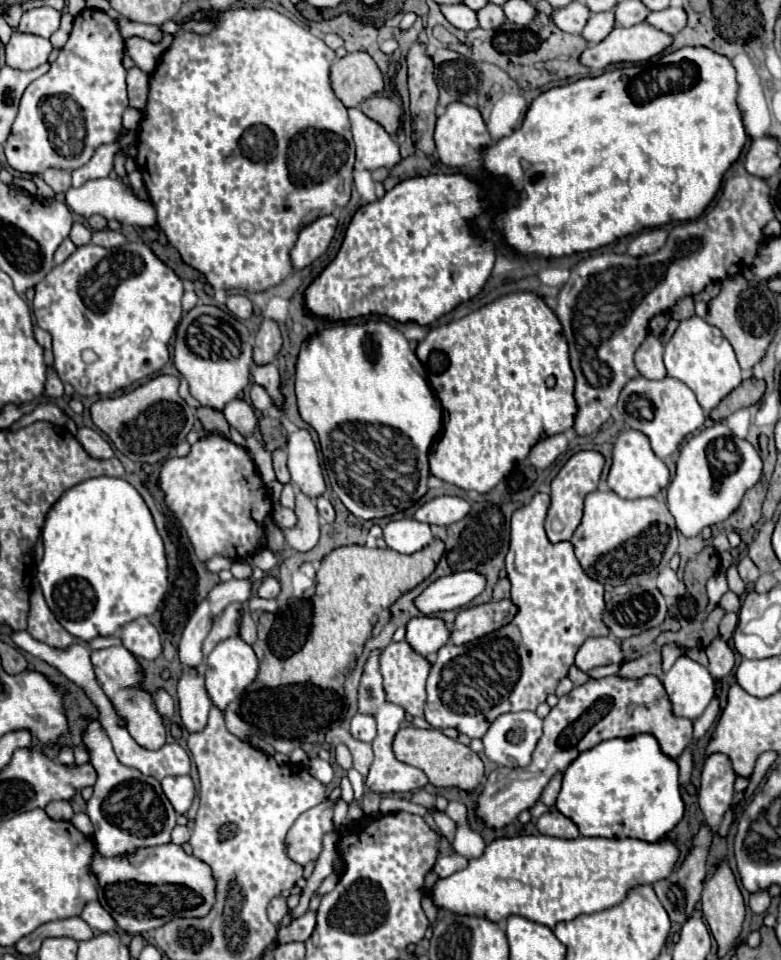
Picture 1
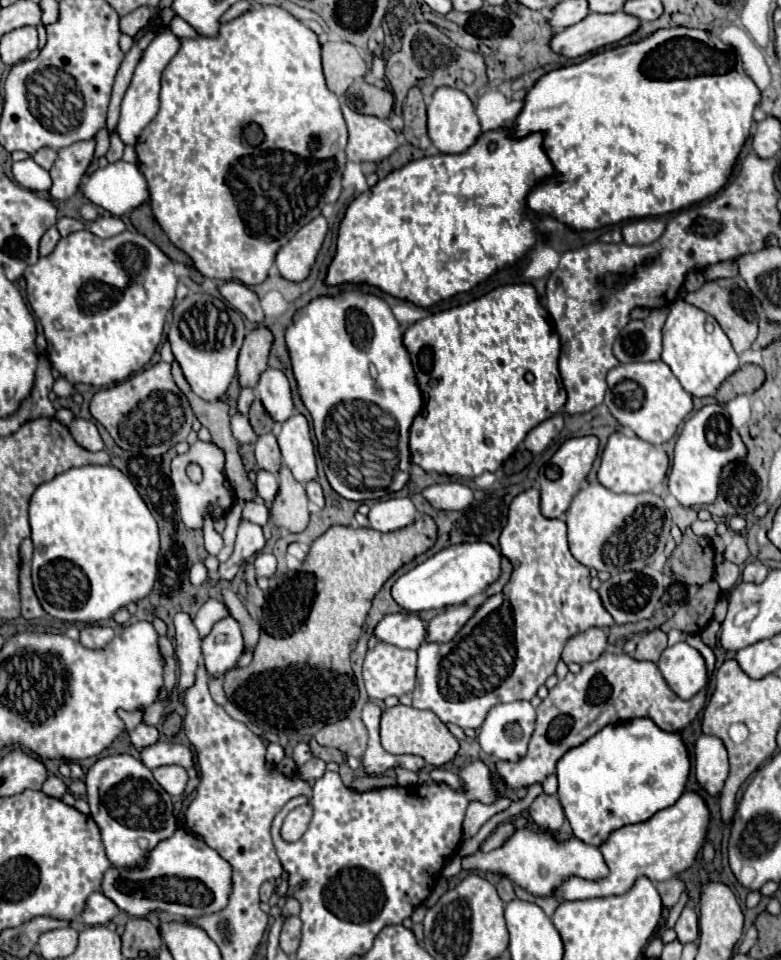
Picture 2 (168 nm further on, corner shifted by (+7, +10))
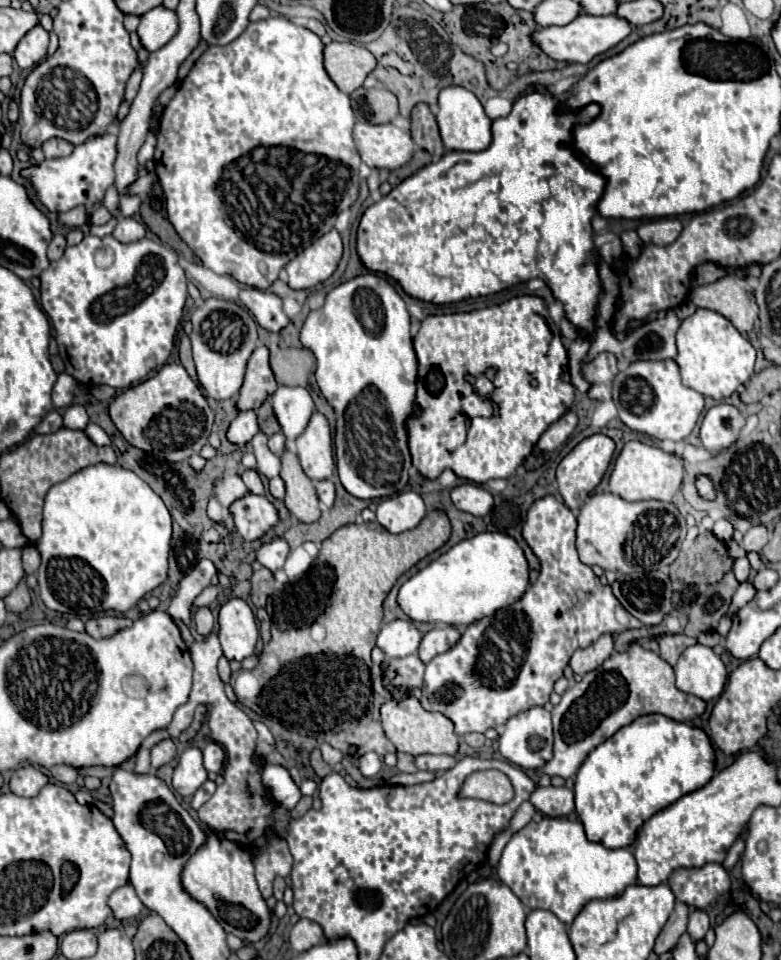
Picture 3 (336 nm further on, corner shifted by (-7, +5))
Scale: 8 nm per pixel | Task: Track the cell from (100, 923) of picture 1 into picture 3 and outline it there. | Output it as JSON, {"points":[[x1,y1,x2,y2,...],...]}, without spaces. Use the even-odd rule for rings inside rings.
{"points":[[130,884,118,888,110,898,108,898,108,906,112,908,112,916,116,920,130,920,136,918,142,910,142,902,136,896,134,888]]}

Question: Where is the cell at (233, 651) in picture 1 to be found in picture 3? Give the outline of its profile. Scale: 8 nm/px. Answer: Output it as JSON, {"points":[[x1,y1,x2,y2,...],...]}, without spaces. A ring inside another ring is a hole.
{"points":[[240,598,228,600,220,608,218,624,220,624,218,630,220,644,228,660,242,662,244,658,254,654,258,641,258,626,250,606,244,600]]}

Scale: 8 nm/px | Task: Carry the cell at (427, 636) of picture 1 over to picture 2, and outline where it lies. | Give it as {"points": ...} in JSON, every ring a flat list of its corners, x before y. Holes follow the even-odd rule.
{"points":[[414,613,384,615,372,633,378,637,378,641,402,649,418,649,426,639,426,627]]}

